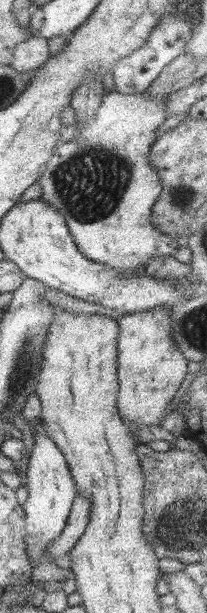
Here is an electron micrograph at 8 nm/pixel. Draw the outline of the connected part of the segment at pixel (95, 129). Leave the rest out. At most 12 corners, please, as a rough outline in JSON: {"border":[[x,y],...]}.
{"border":[[103,95],[37,182],[87,259],[173,256],[149,153],[167,98]]}

